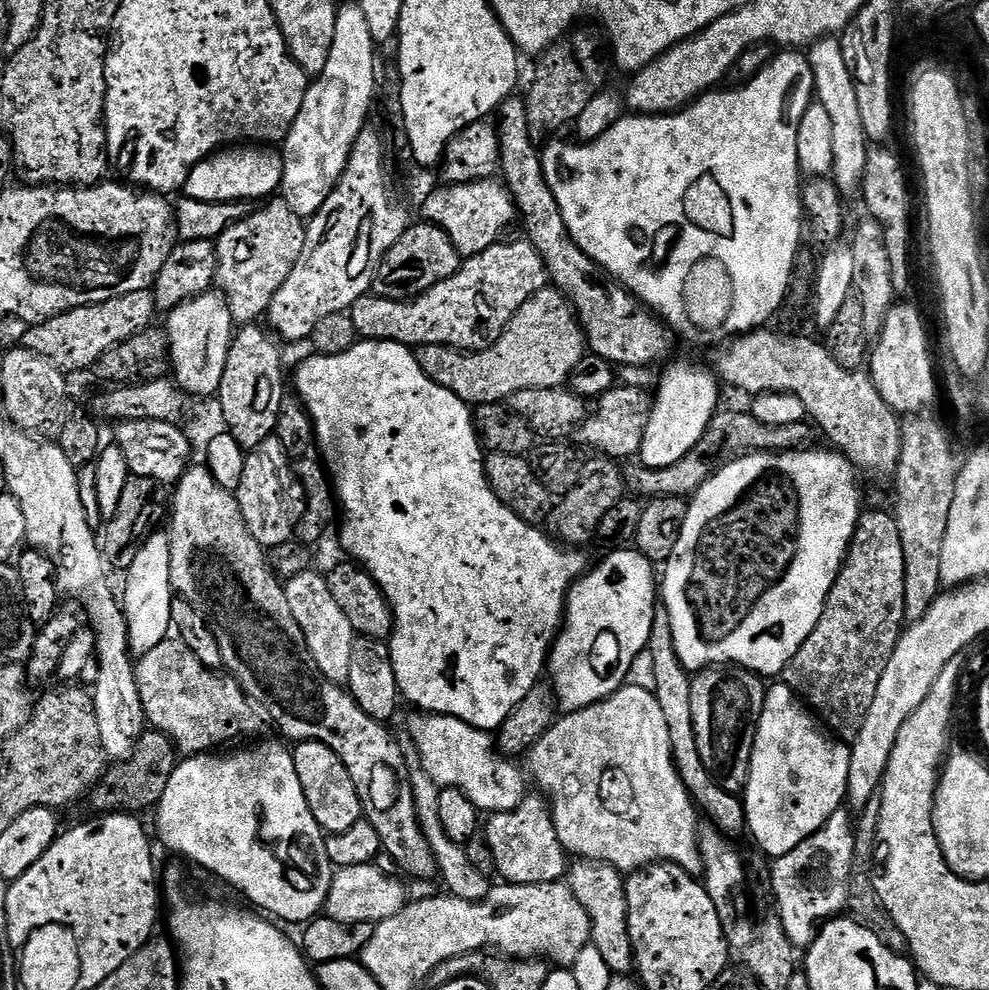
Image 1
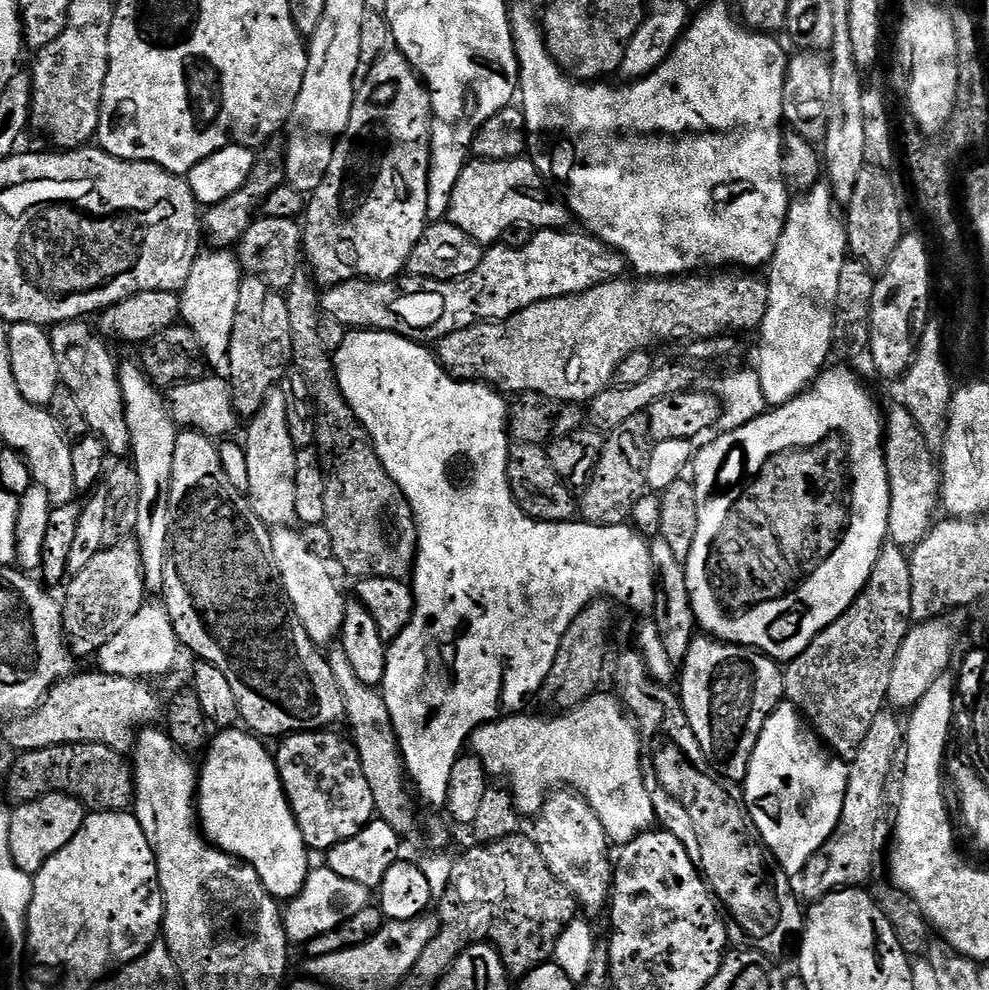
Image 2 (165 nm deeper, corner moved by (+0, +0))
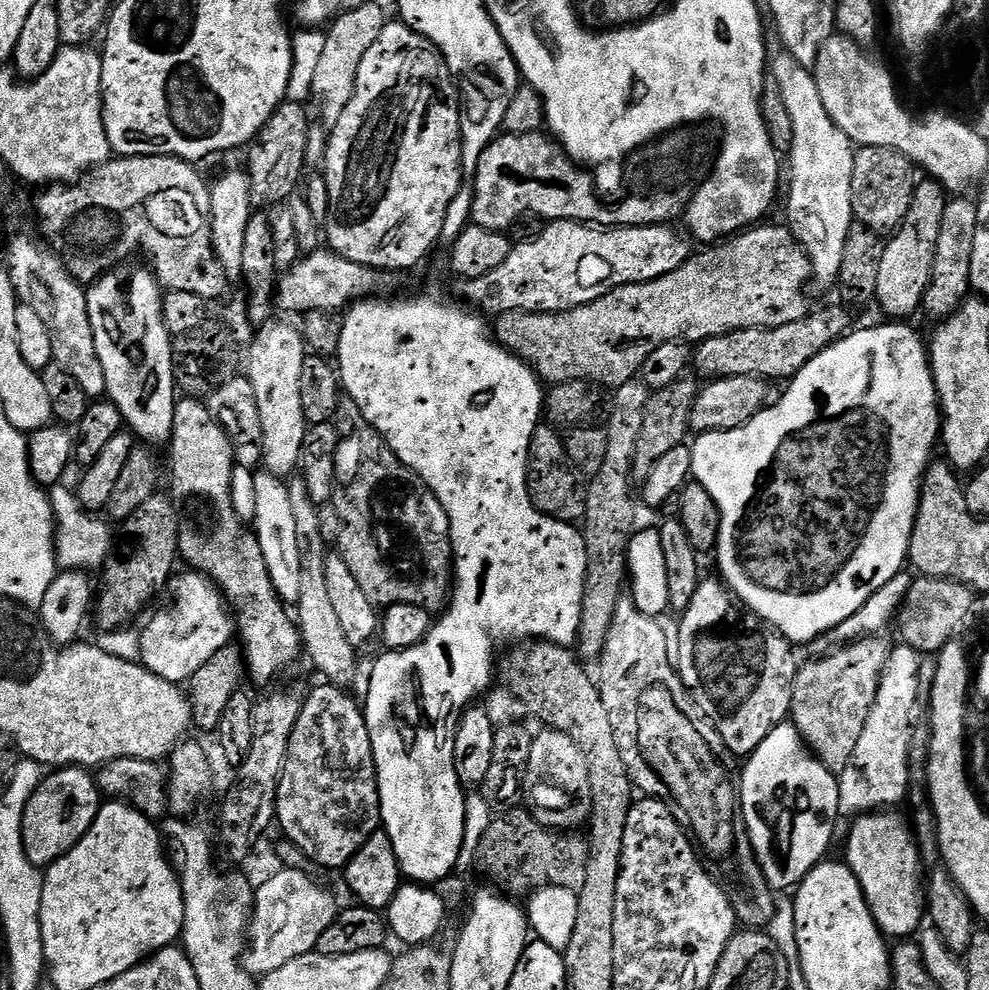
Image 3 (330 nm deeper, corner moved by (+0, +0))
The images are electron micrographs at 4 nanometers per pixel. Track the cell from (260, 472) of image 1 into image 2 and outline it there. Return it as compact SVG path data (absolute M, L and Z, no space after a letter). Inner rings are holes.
M274 390L266 398L262 410L251 417L248 437L242 440L242 450L246 454L246 474L248 491L254 514L269 529L286 528L297 523L294 510L294 466L297 448L290 438L290 426L286 423L286 398Z

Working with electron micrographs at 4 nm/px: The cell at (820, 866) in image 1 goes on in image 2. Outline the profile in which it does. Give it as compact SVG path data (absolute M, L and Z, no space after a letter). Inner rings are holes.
M885 710L874 718L866 739L862 741L862 746L858 746L856 756L850 762L838 826L832 831L831 838L812 855L810 862L806 862L798 877L798 888L802 896L804 891L805 901L815 902L841 888L863 885L876 868L876 847L889 843L888 775L892 772L896 751L902 748L902 720L900 724L895 715L899 716L895 711Z

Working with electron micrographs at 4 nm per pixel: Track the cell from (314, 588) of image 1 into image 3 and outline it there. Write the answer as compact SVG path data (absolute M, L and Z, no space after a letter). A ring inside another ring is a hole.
M266 470L257 471L254 475L254 498L256 499L254 531L262 546L262 558L266 558L266 570L270 570L270 582L285 605L299 605L302 594L302 558L298 554L296 523L290 507L287 483Z

